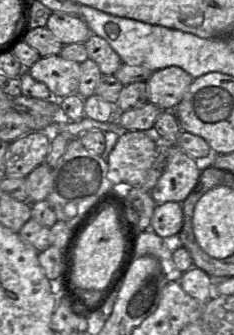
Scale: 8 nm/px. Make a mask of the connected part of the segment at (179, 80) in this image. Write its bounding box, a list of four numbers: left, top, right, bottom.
[146,66,193,110]

